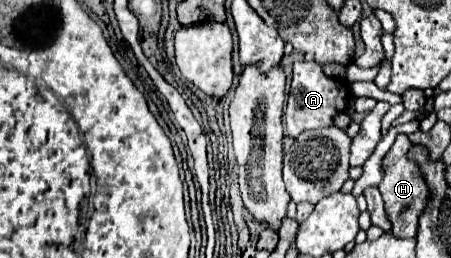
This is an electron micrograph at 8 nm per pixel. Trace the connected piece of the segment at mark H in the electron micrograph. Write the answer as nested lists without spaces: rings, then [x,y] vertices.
[[[399,134],[395,144],[383,158],[385,174],[379,184],[379,190],[381,190],[383,202],[385,202],[385,212],[391,222],[391,234],[397,238],[415,238],[417,226],[419,226],[419,216],[425,210],[427,198],[429,198],[429,188],[425,184],[425,178],[421,176],[417,164],[407,156],[409,148],[411,148],[409,138],[405,134]]]

